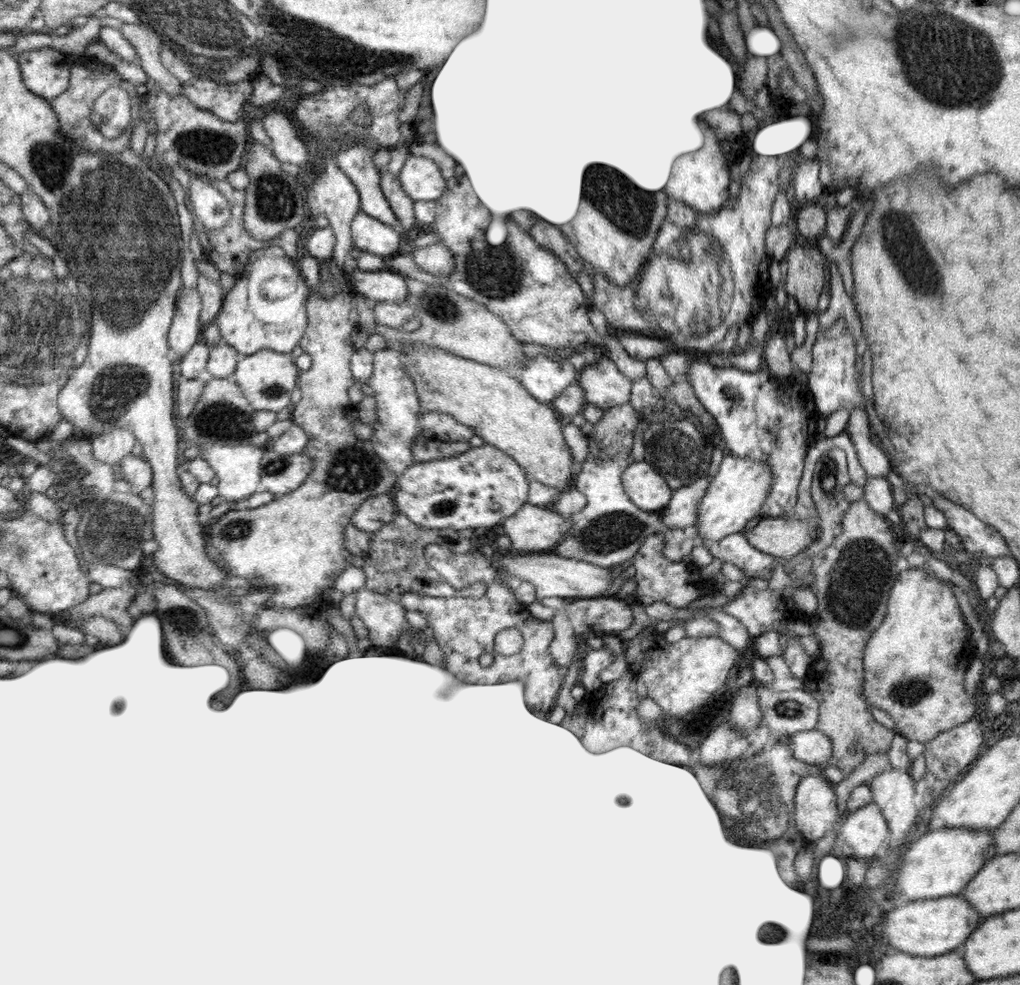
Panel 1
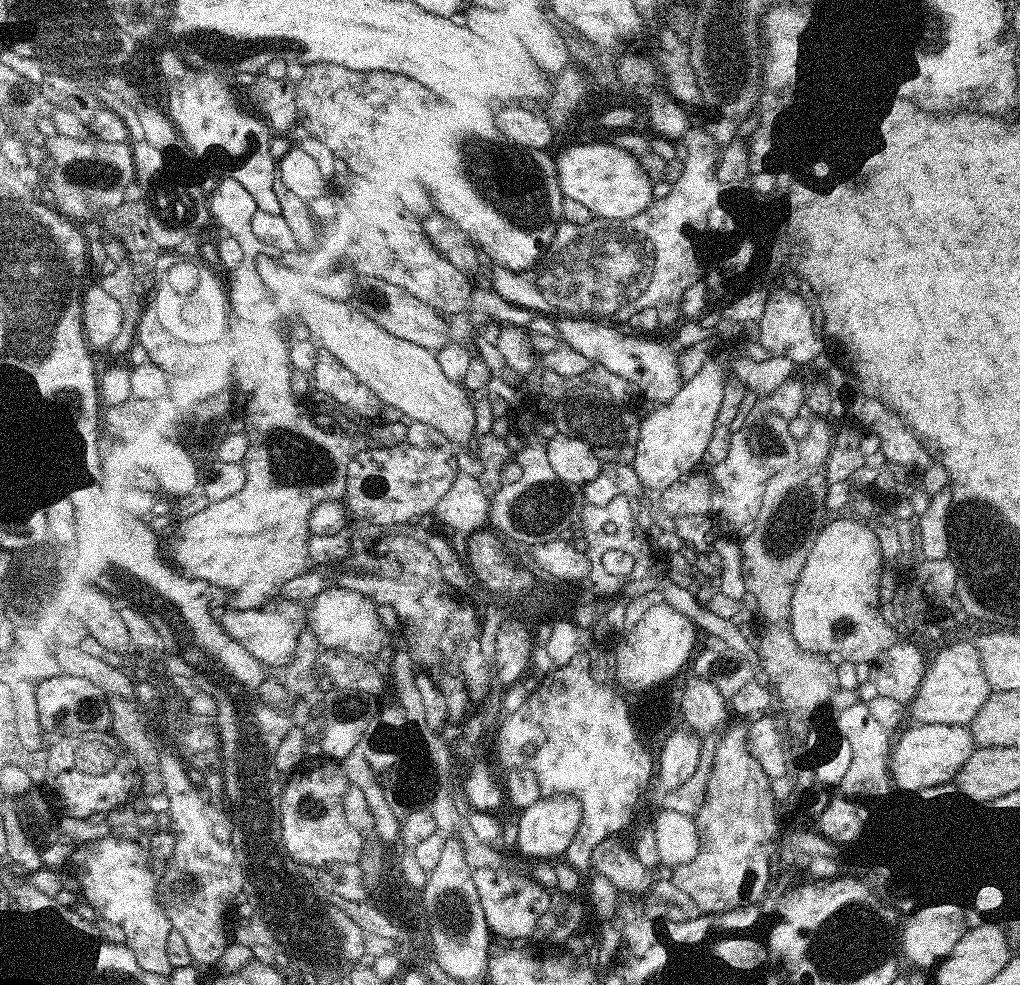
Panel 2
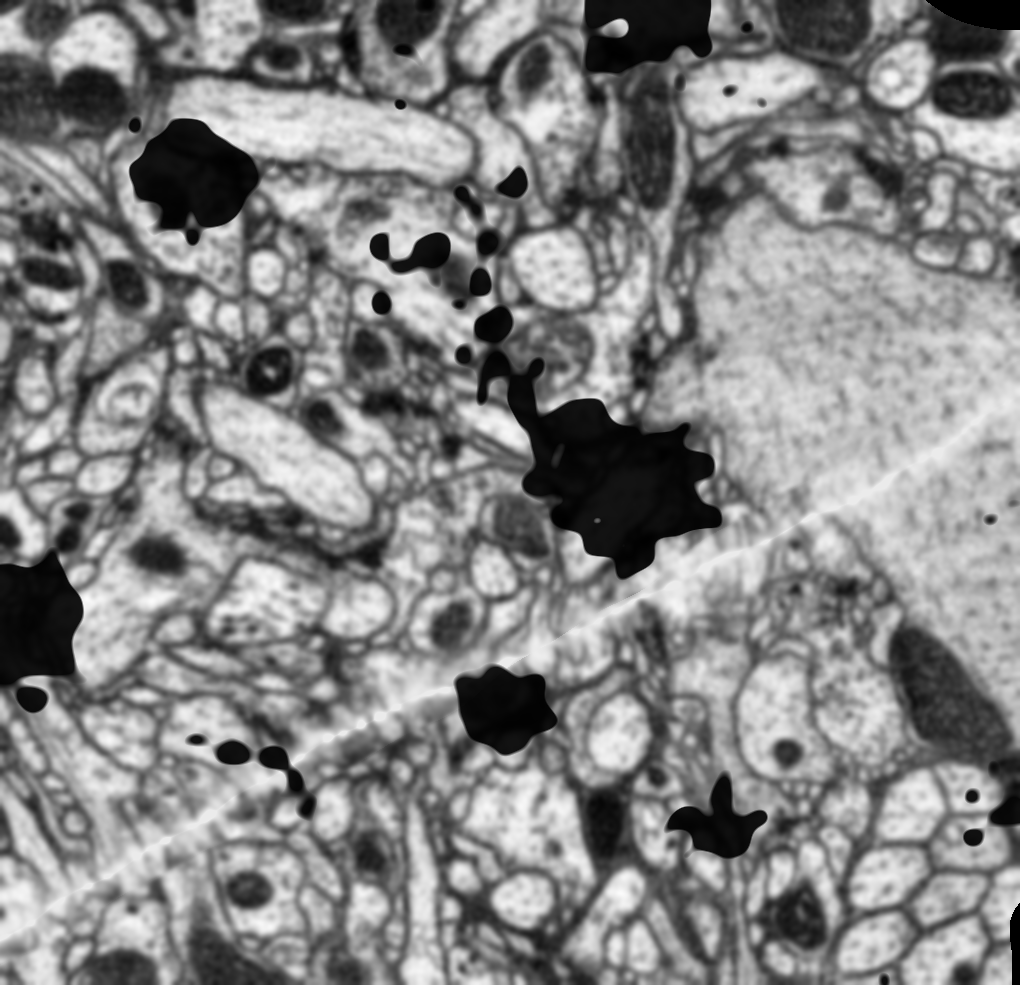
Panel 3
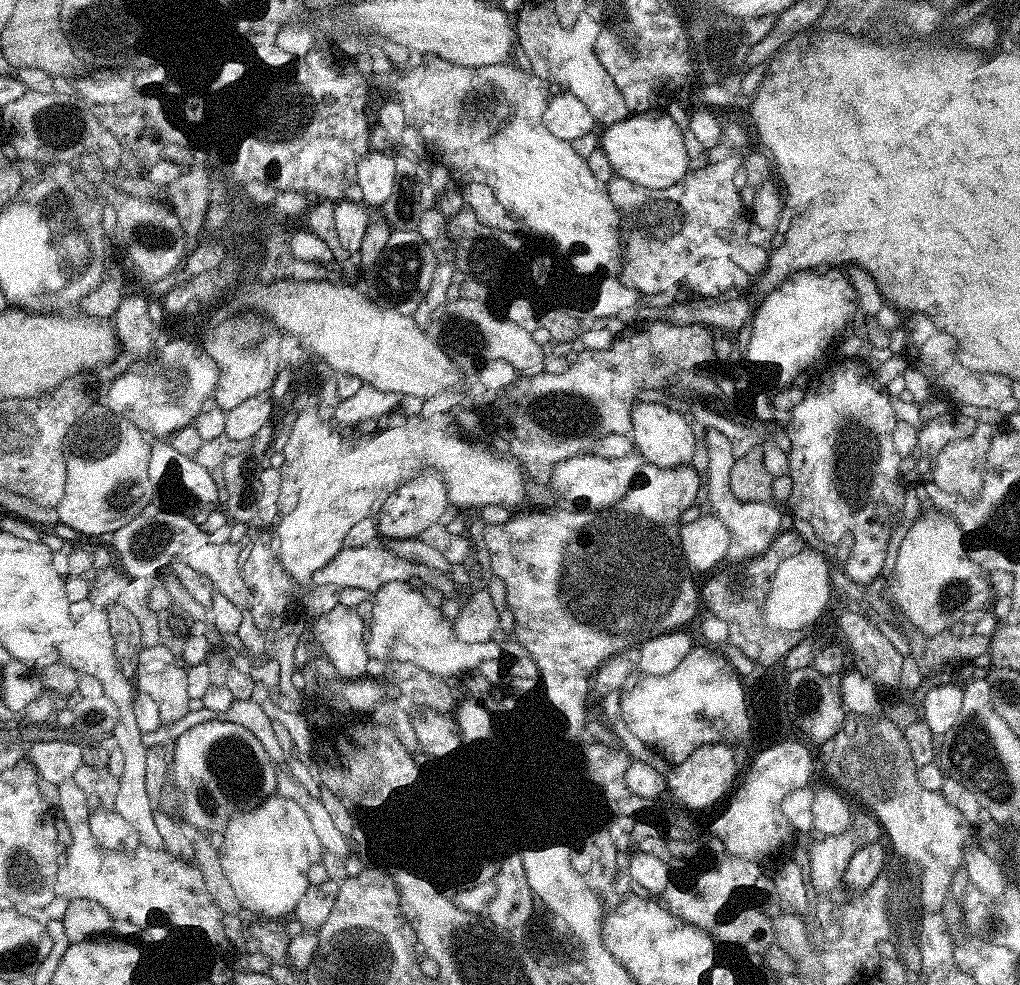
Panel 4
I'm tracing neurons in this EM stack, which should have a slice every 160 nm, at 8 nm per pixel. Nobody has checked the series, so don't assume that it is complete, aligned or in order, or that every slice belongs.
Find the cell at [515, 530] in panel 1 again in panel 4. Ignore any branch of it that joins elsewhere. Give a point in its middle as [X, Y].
[354, 464]

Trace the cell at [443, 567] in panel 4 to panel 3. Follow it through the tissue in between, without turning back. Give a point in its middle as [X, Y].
[200, 655]

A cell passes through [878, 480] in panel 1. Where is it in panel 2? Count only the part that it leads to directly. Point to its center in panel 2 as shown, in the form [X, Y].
[813, 450]

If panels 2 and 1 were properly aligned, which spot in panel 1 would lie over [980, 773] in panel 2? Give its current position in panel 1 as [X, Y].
[1004, 877]

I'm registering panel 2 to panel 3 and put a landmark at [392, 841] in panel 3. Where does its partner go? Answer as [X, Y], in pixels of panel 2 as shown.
[438, 760]

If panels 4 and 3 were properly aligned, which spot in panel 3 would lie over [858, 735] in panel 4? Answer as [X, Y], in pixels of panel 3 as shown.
[689, 888]

